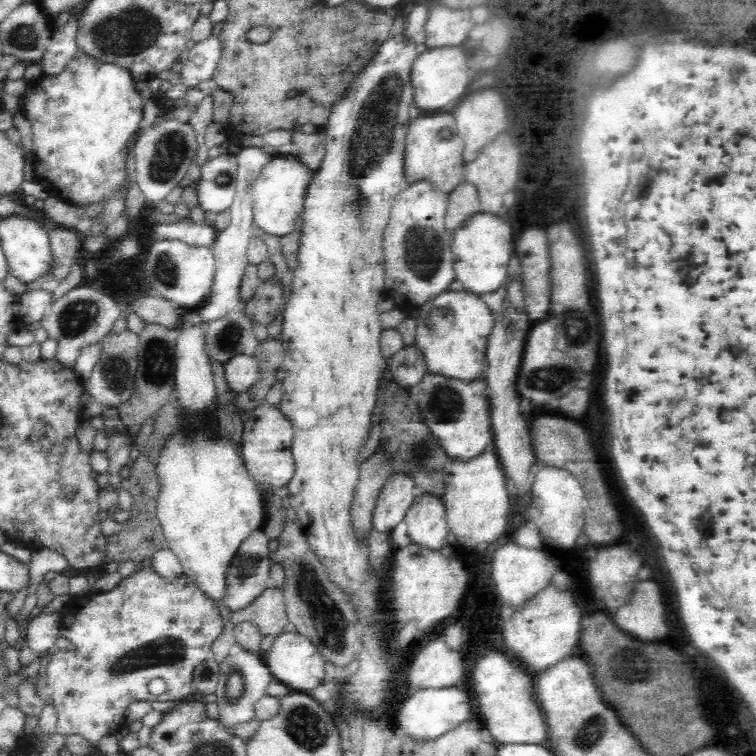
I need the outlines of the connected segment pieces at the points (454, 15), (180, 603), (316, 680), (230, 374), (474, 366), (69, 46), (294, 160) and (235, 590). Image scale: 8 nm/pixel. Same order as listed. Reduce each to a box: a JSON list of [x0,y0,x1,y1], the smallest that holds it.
[[424,4,473,49],[43,567,224,749],[263,630,325,690],[223,355,259,392],[415,290,495,381],[42,14,79,76],[251,155,312,237],[224,529,273,611]]

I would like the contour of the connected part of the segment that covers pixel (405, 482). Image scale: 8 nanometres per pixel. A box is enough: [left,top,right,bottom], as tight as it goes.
[372,473,416,533]

